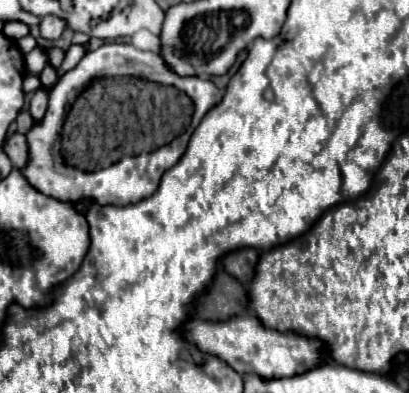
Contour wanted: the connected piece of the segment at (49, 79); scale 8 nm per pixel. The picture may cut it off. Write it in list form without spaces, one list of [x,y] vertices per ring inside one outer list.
[[[51,64],[45,66],[45,70],[39,74],[39,78],[41,78],[41,86],[43,86],[43,90],[47,90],[47,92],[51,92],[53,86],[57,84],[57,80],[59,80],[57,70],[55,70]]]

